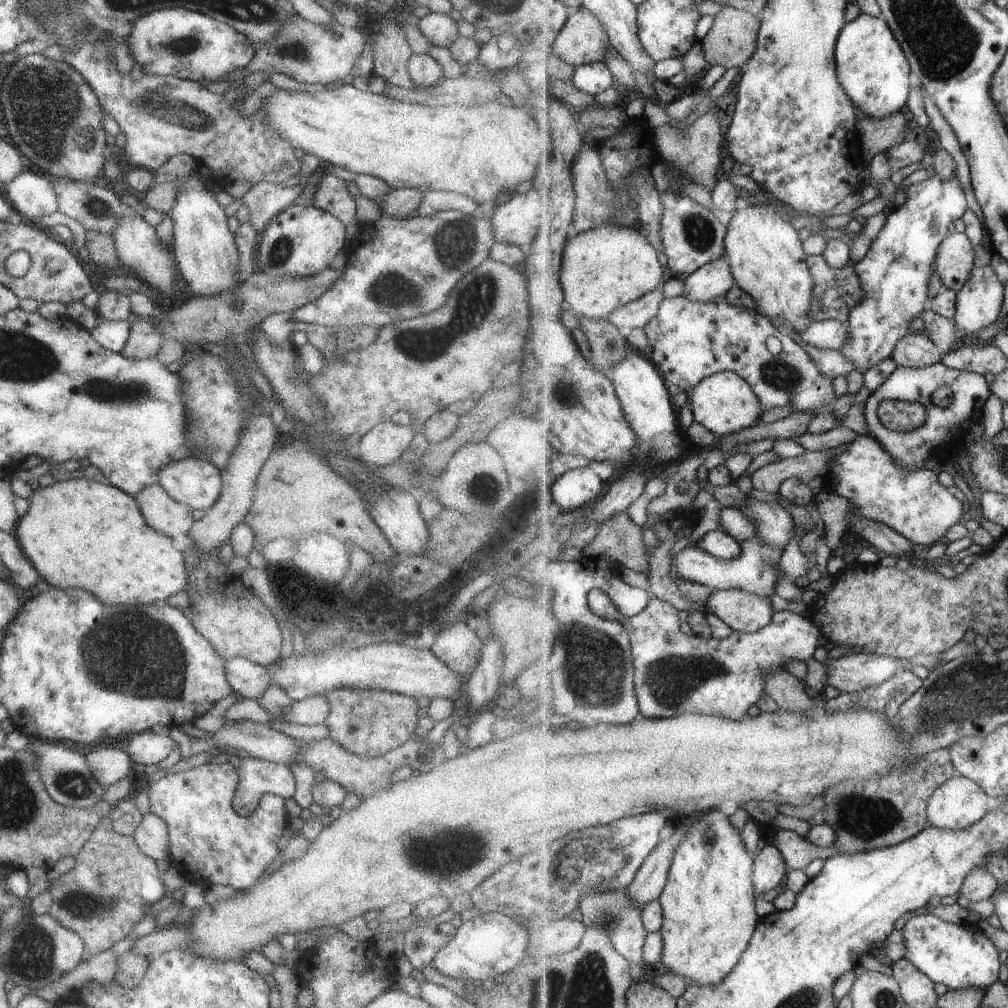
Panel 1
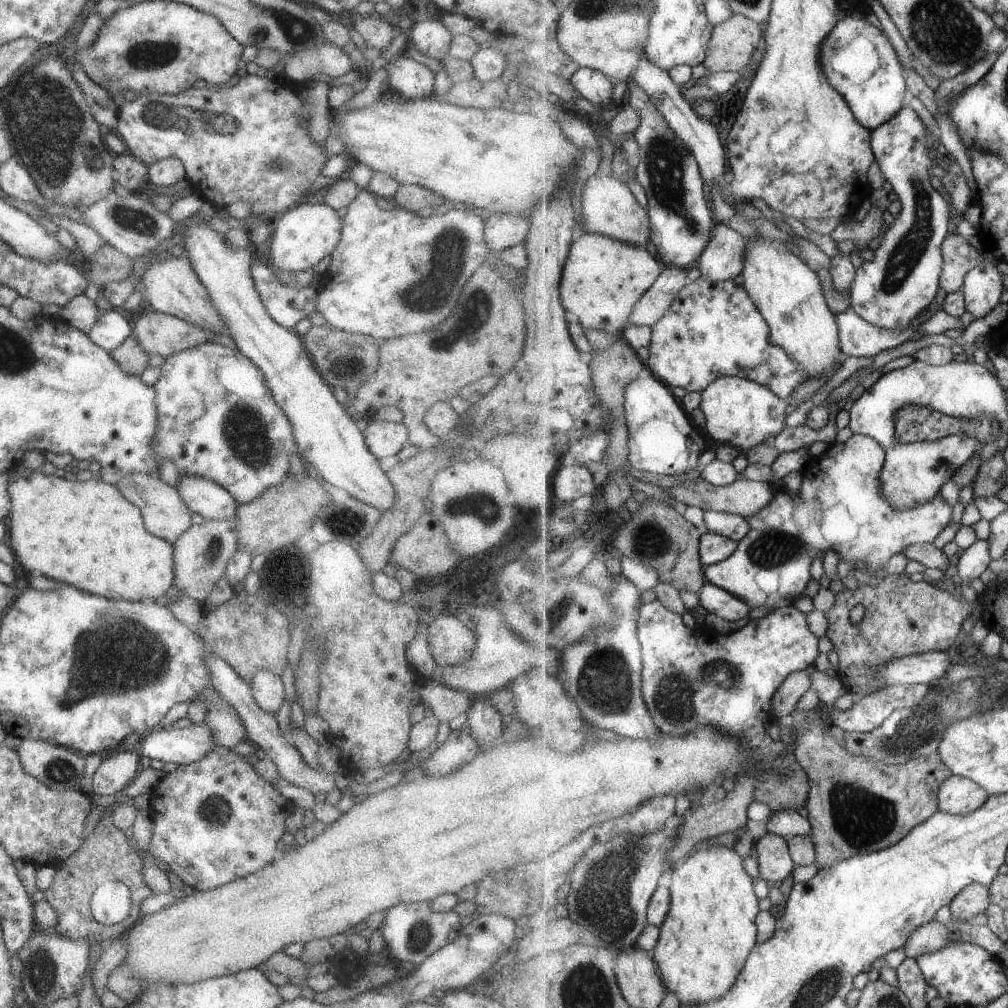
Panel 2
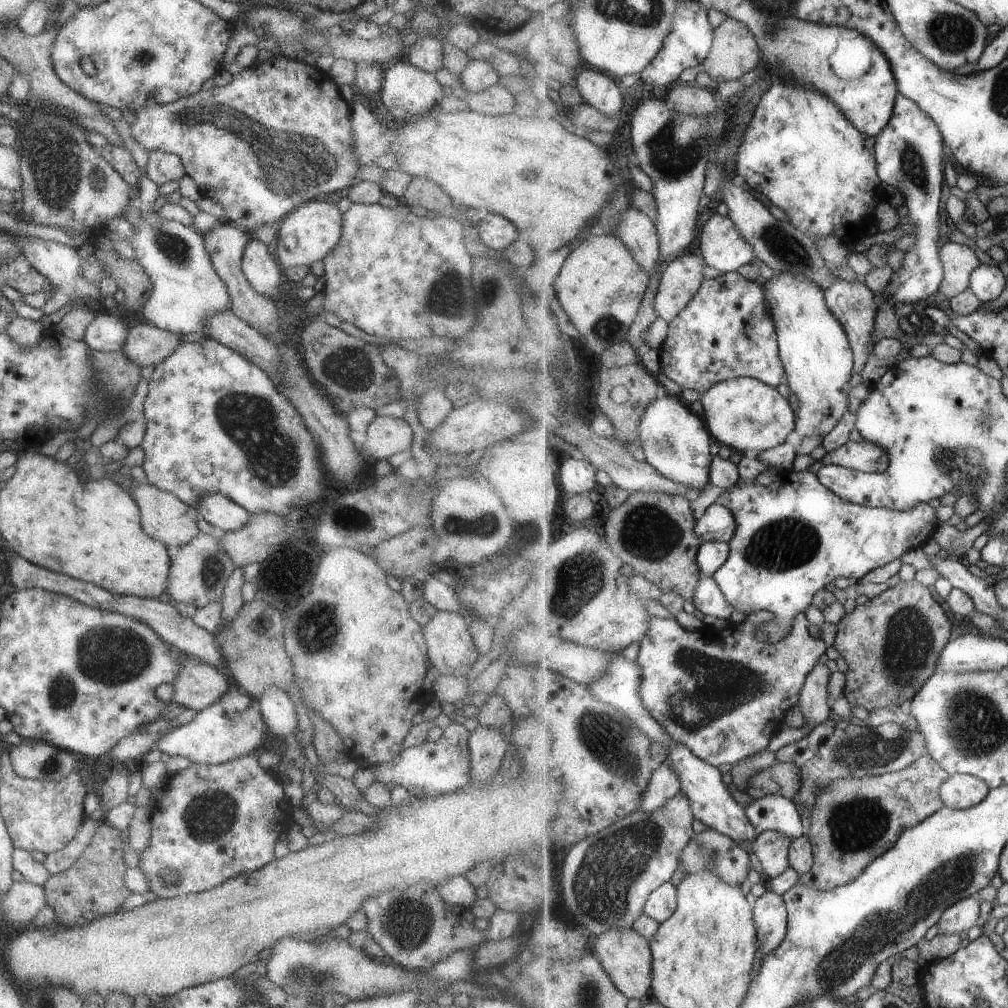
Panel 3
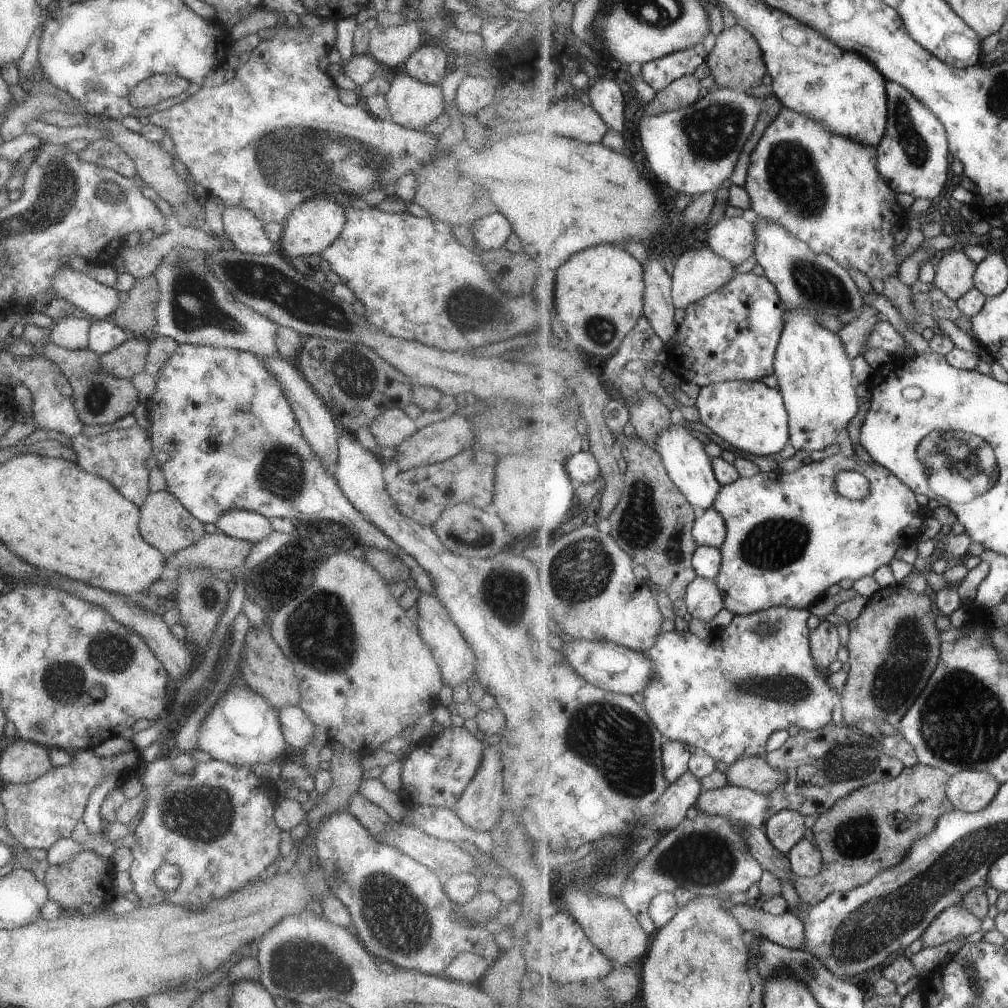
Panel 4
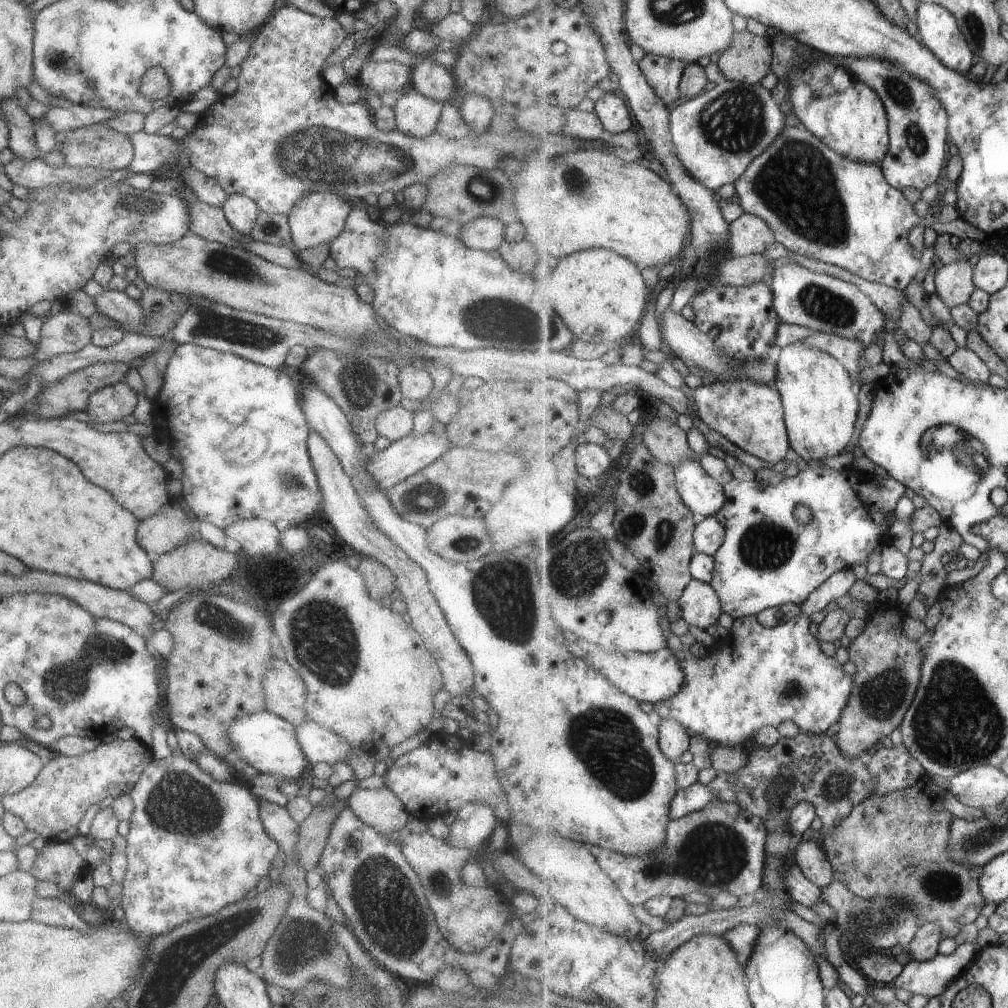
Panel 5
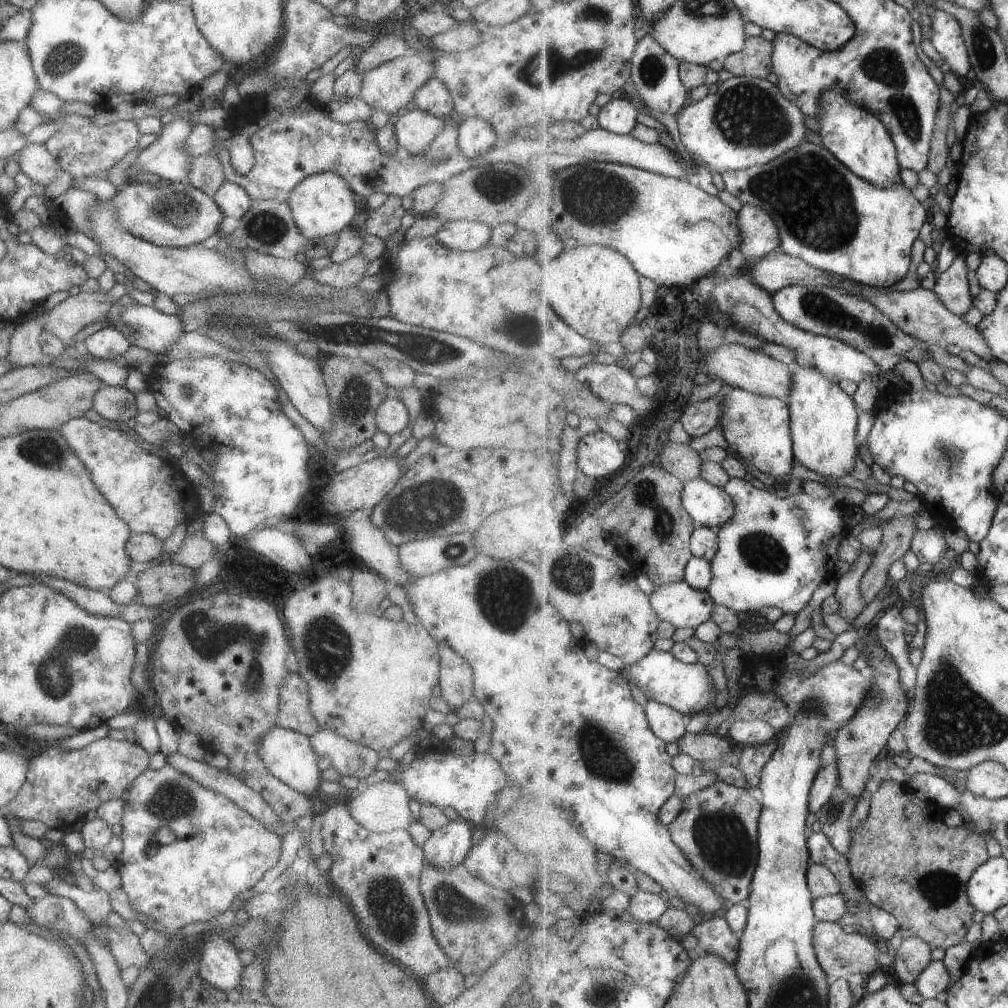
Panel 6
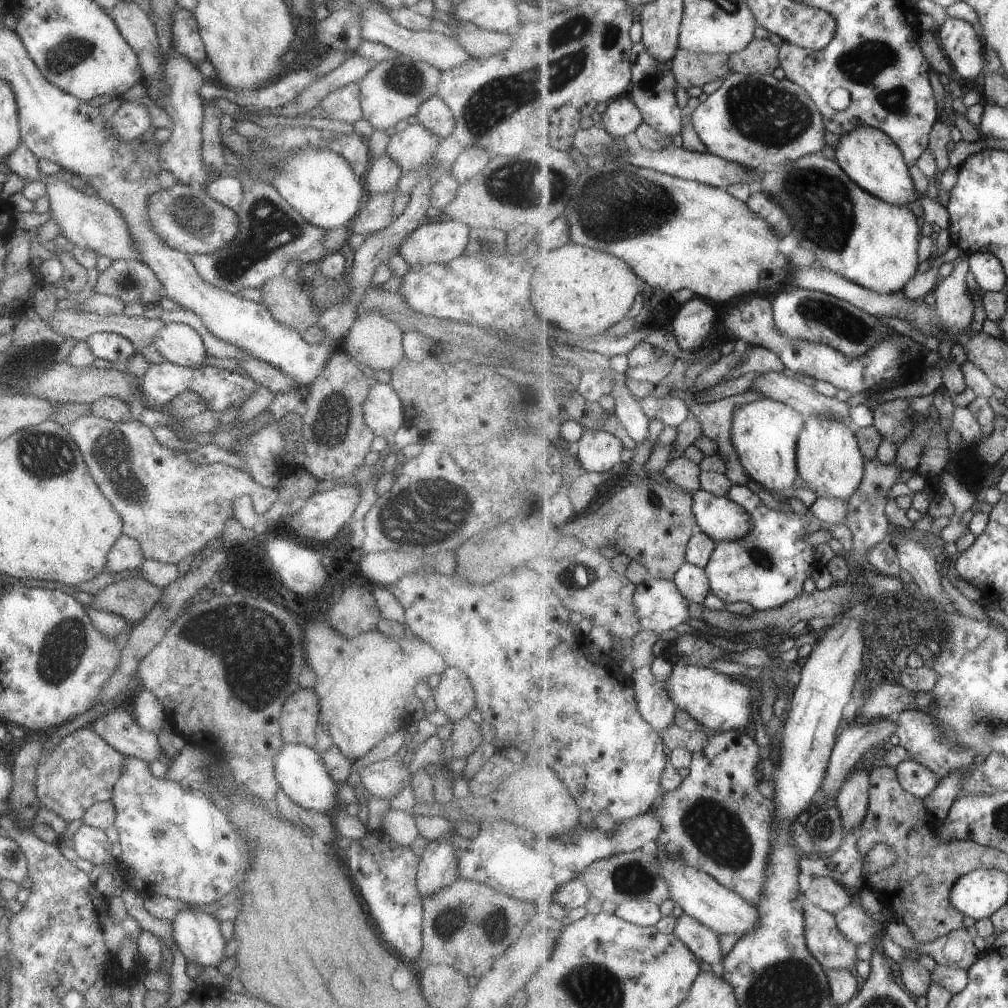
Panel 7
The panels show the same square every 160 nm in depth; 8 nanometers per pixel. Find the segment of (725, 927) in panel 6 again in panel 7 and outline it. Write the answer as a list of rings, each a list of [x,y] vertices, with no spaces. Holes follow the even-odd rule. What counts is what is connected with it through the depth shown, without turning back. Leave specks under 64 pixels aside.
[[[683,913],[677,922],[674,934],[699,960],[711,965],[714,973],[724,975],[724,958],[721,950],[721,934],[701,924],[699,920]]]

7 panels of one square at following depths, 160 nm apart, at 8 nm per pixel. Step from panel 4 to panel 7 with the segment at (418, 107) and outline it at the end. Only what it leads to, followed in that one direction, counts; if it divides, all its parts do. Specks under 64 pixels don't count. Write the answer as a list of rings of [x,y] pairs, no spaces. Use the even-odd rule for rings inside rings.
[[[416,120],[388,138],[385,154],[393,158],[393,162],[401,168],[401,173],[409,172],[419,168],[434,154],[440,140],[437,134]]]

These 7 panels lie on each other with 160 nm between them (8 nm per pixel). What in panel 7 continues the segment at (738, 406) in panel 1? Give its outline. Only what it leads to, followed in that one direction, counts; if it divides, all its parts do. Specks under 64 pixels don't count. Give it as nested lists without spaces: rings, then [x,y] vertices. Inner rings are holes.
[[[761,399],[733,410],[733,444],[738,459],[749,477],[780,497],[787,497],[800,476],[797,442],[805,426],[805,417],[787,403]]]

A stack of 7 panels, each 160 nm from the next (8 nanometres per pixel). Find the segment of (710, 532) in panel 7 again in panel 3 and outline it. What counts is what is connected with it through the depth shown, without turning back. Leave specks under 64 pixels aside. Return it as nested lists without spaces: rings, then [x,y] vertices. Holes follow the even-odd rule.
[[[665,390],[661,391],[646,408],[639,432],[645,454],[643,460],[649,461],[663,476],[688,486],[692,491],[704,491],[712,485],[710,469],[713,456],[709,448],[712,435],[704,419],[695,415],[681,397],[669,396]]]

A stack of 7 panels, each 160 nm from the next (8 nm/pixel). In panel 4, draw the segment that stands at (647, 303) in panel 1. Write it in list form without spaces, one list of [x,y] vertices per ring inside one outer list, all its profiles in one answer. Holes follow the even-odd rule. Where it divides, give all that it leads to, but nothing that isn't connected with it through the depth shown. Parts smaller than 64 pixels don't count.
[[[711,247],[690,250],[682,254],[674,265],[672,272],[672,293],[677,308],[686,309],[691,303],[697,302],[729,284],[735,272],[735,265],[720,257]]]

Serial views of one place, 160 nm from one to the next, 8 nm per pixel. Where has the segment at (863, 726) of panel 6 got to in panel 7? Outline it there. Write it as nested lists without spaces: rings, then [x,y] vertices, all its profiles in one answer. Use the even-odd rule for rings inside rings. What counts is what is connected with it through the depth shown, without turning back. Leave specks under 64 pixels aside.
[[[857,769],[851,773],[836,798],[841,812],[843,829],[846,834],[855,832],[857,826],[865,821],[870,804],[870,773]]]

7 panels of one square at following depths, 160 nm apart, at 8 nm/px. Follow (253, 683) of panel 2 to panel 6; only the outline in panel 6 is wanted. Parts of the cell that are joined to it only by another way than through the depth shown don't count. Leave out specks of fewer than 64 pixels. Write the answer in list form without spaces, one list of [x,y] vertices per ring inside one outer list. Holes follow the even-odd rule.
[[[323,728],[307,736],[307,742],[316,757],[329,759],[330,768],[340,777],[355,777],[361,781],[373,772],[378,761],[375,751]]]

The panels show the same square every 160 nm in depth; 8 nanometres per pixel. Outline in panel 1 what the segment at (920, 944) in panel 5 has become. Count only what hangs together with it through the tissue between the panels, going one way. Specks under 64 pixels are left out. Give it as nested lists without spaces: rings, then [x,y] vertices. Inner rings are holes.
[[[978,867],[969,874],[960,890],[959,904],[965,906],[981,902],[995,894],[998,886],[998,878],[991,871],[985,867]]]

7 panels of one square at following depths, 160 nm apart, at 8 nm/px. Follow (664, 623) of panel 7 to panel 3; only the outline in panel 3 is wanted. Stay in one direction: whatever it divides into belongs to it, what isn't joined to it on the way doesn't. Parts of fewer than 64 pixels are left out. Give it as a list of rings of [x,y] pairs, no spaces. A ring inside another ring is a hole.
[[[703,576],[695,589],[692,602],[703,614],[729,619],[733,614],[733,605],[714,577]]]

